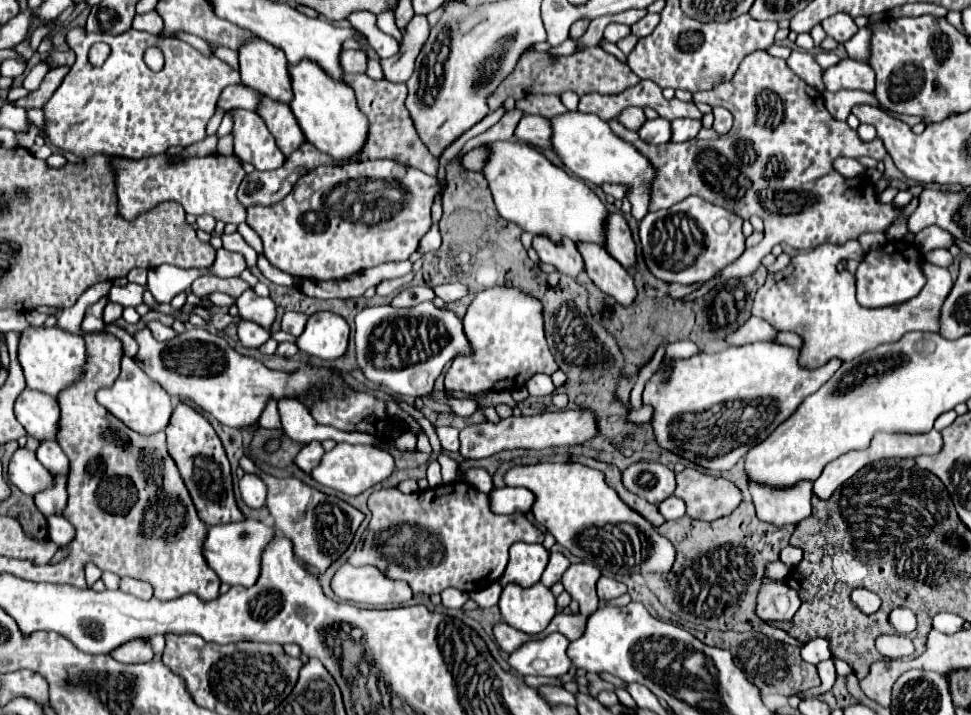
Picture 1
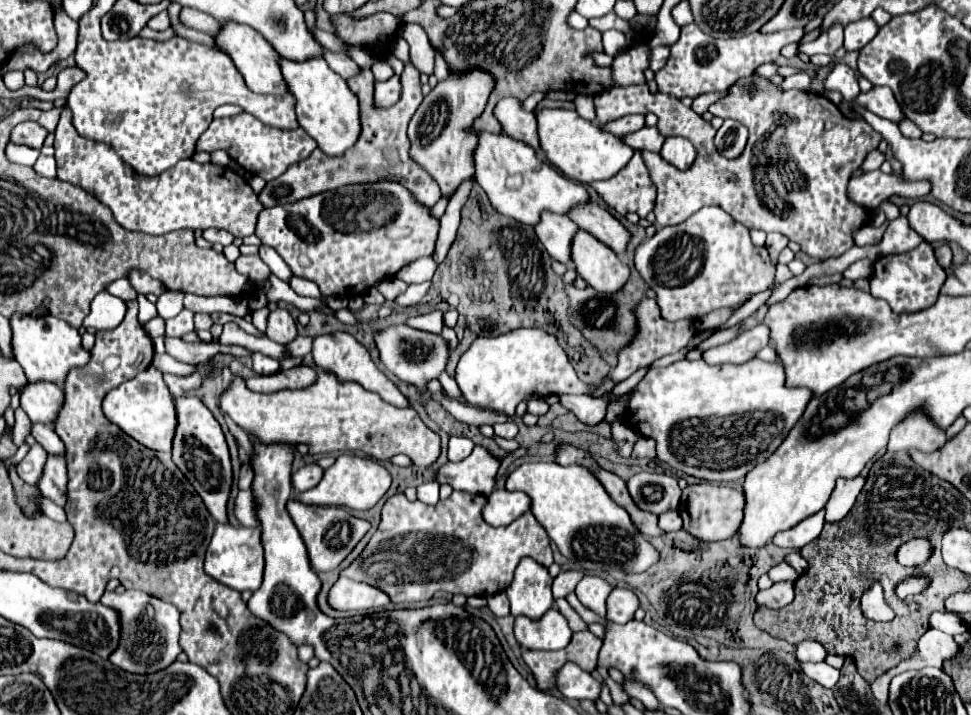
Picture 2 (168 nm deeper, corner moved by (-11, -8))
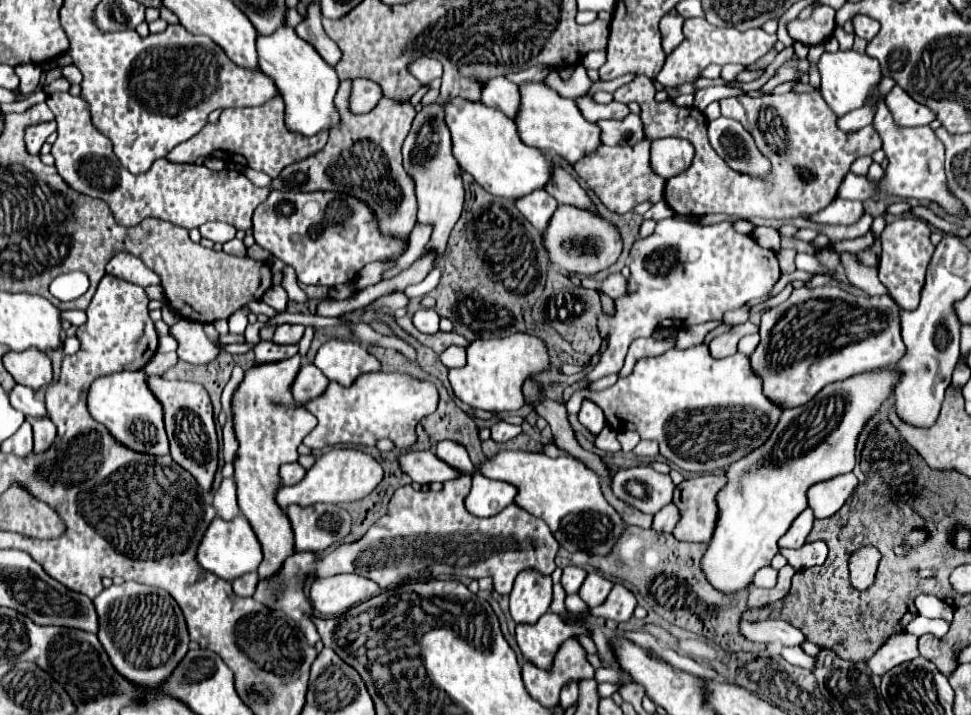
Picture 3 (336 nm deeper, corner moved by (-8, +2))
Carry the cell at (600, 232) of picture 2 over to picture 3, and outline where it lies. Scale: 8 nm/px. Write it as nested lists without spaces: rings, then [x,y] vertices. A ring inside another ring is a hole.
[[[554,166],[552,178],[544,188],[550,196],[554,196],[560,204],[570,204],[576,208],[586,208],[586,210],[594,210],[594,214],[598,214],[596,206],[592,204],[592,200],[588,198],[586,190],[560,166]]]

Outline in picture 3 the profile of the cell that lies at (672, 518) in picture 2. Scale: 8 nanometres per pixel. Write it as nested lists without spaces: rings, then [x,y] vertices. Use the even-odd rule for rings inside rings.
[[[668,504],[654,514],[652,528],[660,530],[660,532],[672,532],[676,528],[678,520],[680,520],[680,510],[674,504]]]

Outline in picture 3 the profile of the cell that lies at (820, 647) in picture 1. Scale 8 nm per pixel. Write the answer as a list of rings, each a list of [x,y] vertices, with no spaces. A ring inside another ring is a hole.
[[[764,620],[764,622],[740,622],[742,634],[754,642],[782,642],[784,646],[802,646],[806,636],[784,620]]]

